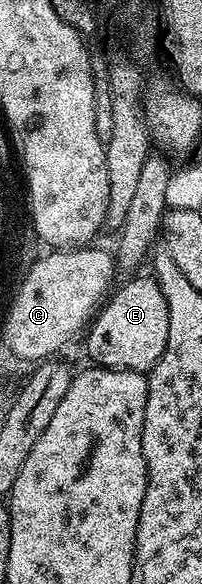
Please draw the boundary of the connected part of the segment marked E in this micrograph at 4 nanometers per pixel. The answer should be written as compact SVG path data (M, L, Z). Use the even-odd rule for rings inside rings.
M145 275L127 280L121 288L118 286L88 324L87 334L84 336L85 351L93 358L90 360L96 366L113 367L116 371L148 373L165 352L169 328L167 300L156 279Z

